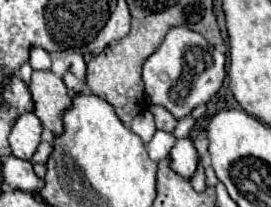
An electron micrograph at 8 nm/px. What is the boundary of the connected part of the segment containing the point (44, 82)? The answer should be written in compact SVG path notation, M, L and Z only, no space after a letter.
M32 71L30 93L34 99L34 113L42 125L54 135L62 133L62 111L70 107L70 95L64 81L52 71Z

